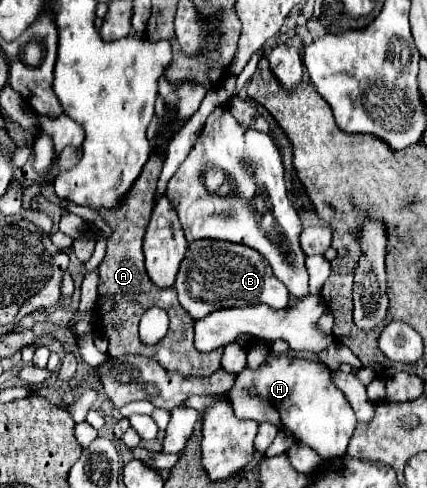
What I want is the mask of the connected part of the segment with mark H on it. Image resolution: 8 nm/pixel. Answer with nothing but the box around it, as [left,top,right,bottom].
[228,352,358,460]

